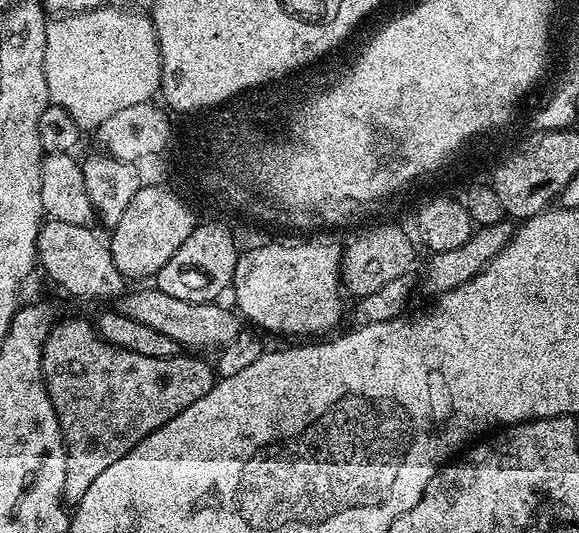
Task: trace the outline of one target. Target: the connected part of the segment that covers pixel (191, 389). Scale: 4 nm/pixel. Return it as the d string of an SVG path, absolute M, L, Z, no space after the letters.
M72 318L69 322L60 320L53 325L52 330L48 333L47 340L44 341L44 348L40 352L40 367L44 373L44 387L50 396L50 404L54 404L54 412L58 416L58 424L64 437L64 451L66 452L65 503L75 504L80 502L82 496L86 496L86 488L90 488L90 484L94 484L94 480L102 472L106 472L106 468L110 468L110 464L114 464L114 460L122 460L122 456L126 456L126 452L130 452L130 448L134 448L134 444L146 440L146 436L150 436L150 432L162 428L162 424L166 424L166 420L174 420L174 416L178 416L178 412L182 412L182 408L190 408L190 404L194 404L194 400L199 400L201 396L206 396L206 392L210 392L214 381L213 367L209 363L207 366L200 359L203 357L200 356L190 356L194 358L180 357L155 358L154 356L142 356L138 352L123 350L121 346L111 346L108 341L100 337L93 325L88 323L87 326L80 318Z

